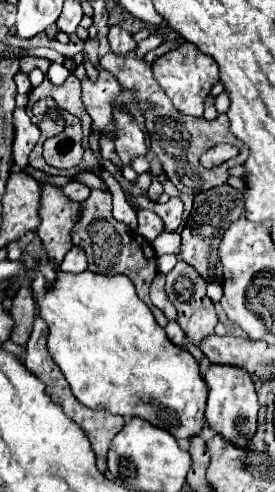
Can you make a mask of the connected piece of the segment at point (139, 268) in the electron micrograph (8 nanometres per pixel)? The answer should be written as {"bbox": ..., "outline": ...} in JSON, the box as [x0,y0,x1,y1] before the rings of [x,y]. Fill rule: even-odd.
{"bbox":[72,188,168,326],"outline":[[[108,188],[90,190],[90,196],[80,206],[80,218],[78,218],[76,226],[72,228],[72,242],[86,252],[88,270],[100,272],[100,274],[108,274],[108,276],[110,274],[126,274],[134,282],[140,300],[144,300],[148,304],[148,308],[154,312],[158,324],[160,326],[168,324],[164,312],[160,308],[156,308],[152,304],[150,296],[148,296],[150,284],[152,284],[152,280],[154,280],[154,276],[158,272],[158,268],[156,268],[156,252],[154,252],[152,244],[144,236],[134,232],[128,224],[122,224],[122,222],[114,220],[114,216],[112,216],[112,196],[110,196]]]}

